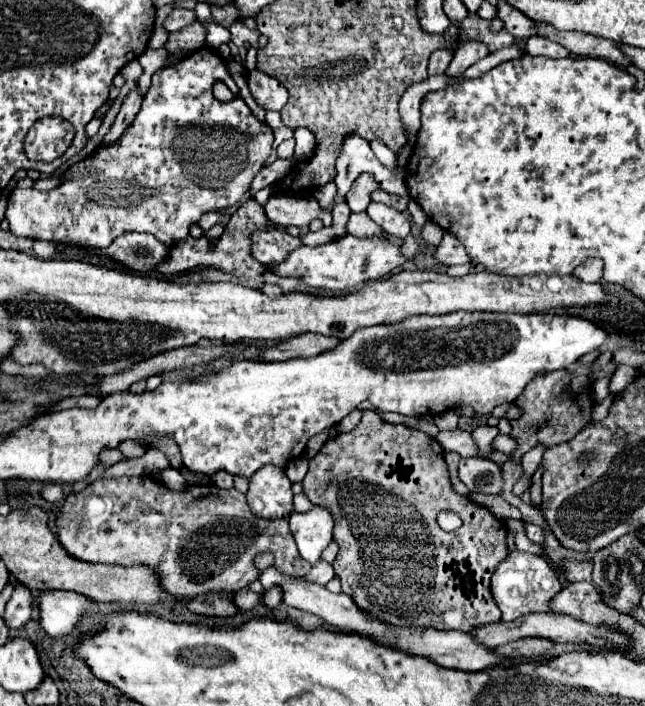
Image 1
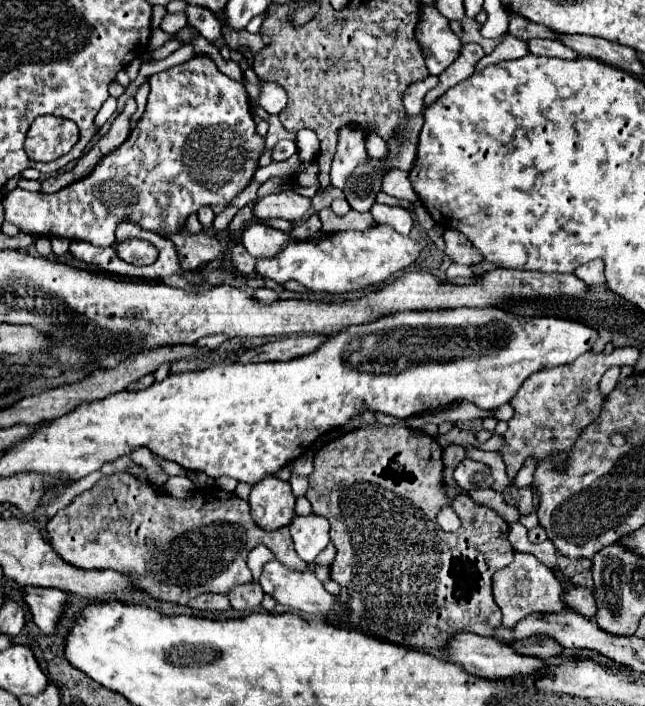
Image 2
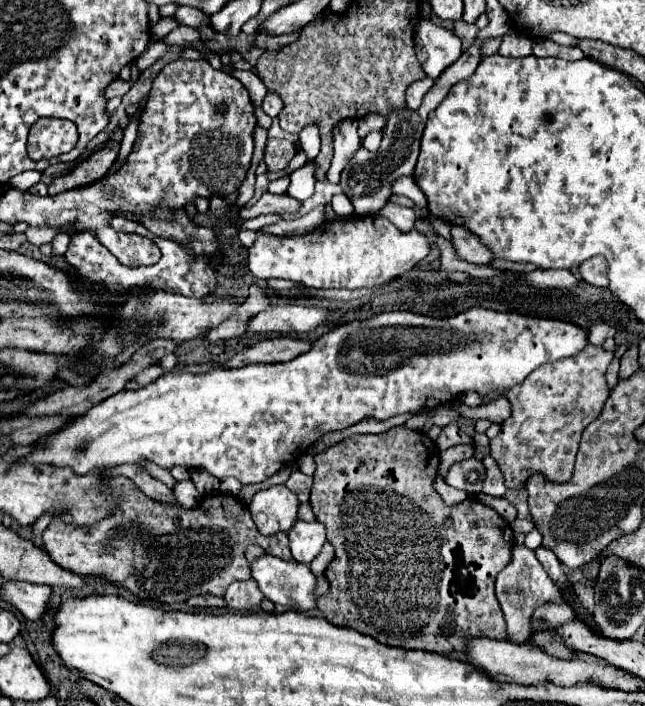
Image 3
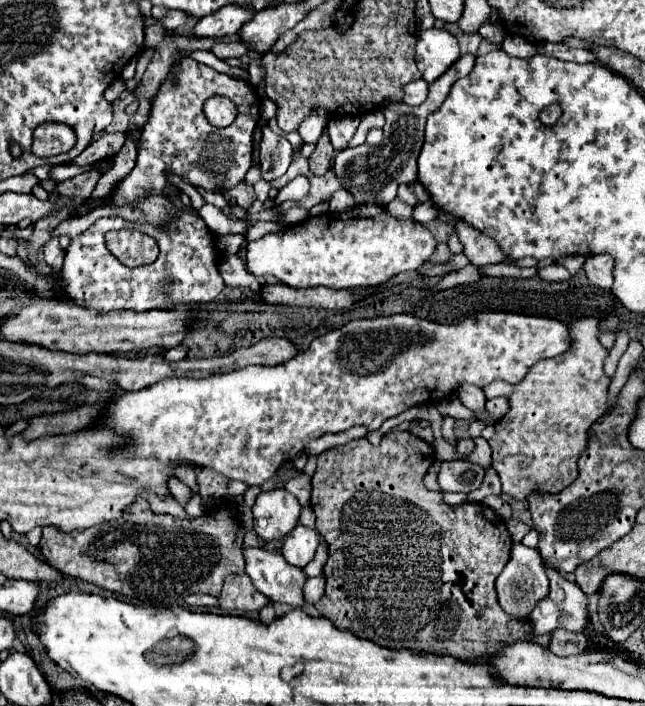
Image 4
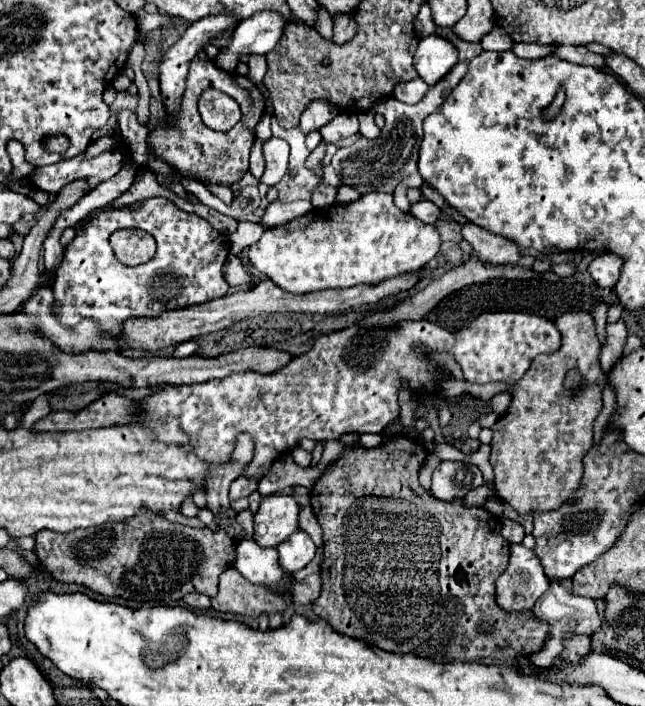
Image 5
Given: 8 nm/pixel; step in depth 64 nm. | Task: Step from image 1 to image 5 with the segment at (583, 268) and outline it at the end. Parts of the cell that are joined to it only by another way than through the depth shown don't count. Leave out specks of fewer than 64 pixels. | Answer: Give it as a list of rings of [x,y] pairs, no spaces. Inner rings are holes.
[[[608,252],[608,254],[600,254],[598,258],[594,258],[588,266],[588,272],[600,288],[612,288],[620,276],[620,264],[622,260],[616,254]]]

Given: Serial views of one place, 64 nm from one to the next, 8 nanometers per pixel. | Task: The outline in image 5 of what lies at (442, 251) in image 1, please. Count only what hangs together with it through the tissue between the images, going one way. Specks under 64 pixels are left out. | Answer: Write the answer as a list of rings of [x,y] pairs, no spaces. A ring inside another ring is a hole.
[[[462,224],[462,238],[472,246],[474,256],[480,262],[488,264],[514,264],[514,266],[532,266],[534,260],[518,254],[516,244],[510,240],[486,232],[476,224]]]

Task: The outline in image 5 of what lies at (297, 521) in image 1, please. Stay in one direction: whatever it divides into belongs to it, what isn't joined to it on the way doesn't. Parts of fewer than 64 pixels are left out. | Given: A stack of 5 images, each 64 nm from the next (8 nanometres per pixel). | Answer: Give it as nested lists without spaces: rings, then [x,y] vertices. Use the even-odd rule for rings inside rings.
[[[296,530],[288,540],[278,546],[280,564],[288,572],[298,572],[300,568],[304,568],[314,558],[314,552],[316,546],[304,530]]]

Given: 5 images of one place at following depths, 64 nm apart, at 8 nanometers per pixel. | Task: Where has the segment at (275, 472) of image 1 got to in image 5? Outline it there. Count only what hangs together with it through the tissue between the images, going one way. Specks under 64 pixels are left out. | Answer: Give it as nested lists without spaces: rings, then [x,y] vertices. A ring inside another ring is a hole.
[[[282,494],[262,496],[260,508],[254,514],[254,540],[264,548],[276,548],[292,532],[298,530],[298,512],[300,512],[300,506],[292,496],[282,496]]]

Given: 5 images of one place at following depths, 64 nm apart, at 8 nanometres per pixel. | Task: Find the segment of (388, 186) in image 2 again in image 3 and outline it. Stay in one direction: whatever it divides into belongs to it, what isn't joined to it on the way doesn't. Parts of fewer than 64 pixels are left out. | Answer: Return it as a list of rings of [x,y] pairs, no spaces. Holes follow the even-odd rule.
[[[402,176],[402,178],[394,180],[394,182],[392,182],[392,192],[398,194],[398,196],[408,196],[410,200],[414,200],[414,204],[416,204],[418,208],[426,208],[426,198],[422,196],[420,188],[416,186],[416,182],[414,182],[410,176],[406,176],[406,178]]]

